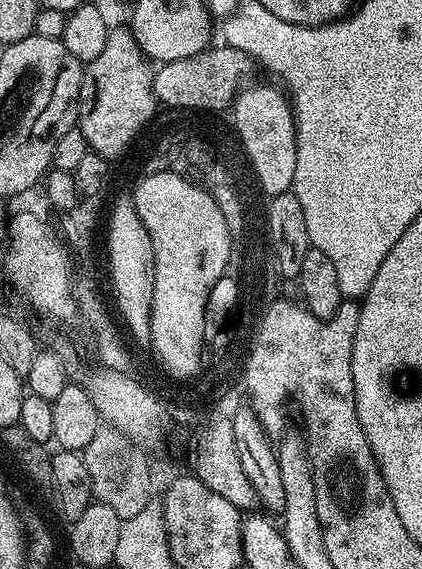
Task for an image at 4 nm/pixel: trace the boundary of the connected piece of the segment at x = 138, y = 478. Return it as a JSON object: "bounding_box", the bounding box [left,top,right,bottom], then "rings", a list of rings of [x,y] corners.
{"bounding_box":[81,427,152,521],"rings":[[[100,427],[93,437],[92,443],[81,450],[84,463],[88,467],[88,475],[92,478],[92,491],[97,504],[112,507],[121,521],[132,519],[139,511],[144,511],[152,499],[150,493],[150,466],[152,461],[146,457],[126,434],[118,429]]]}

